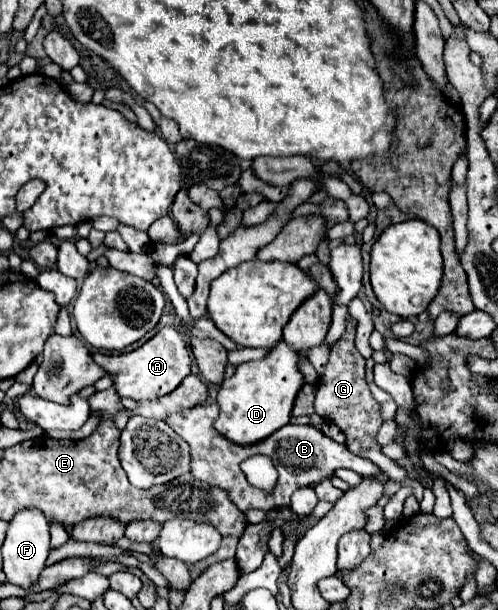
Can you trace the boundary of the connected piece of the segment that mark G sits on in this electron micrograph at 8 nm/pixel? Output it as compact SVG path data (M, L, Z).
M349 319L347 331L343 337L333 345L329 363L325 367L323 377L317 381L317 395L315 395L315 413L321 415L323 419L339 425L345 435L347 435L347 447L363 457L373 461L381 473L389 475L389 479L394 481L404 481L409 477L408 471L400 467L391 457L387 457L377 443L377 431L383 425L383 415L381 415L381 405L373 399L369 385L365 381L365 357L355 349L353 343L355 337L355 321Z

